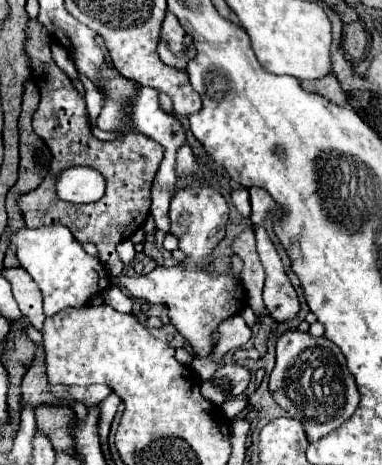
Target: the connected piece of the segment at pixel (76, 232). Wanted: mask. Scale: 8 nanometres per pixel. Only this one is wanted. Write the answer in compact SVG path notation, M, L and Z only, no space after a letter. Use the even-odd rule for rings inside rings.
M29 21L29 37L25 46L25 53L29 57L31 79L37 83L41 91L41 103L33 115L33 131L45 141L49 147L53 159L49 165L49 173L43 179L43 183L25 193L17 199L19 209L23 213L23 219L27 227L41 227L41 225L53 225L61 223L71 229L73 237L79 243L95 243L99 249L99 259L105 265L107 273L111 277L119 277L123 271L123 263L119 255L115 253L115 245L119 241L129 239L137 227L145 223L151 207L151 183L155 179L155 173L159 169L159 163L163 159L163 149L157 145L157 141L151 141L139 131L123 129L113 141L99 141L91 133L91 121L85 105L85 97L79 95L71 79L55 65L49 41L47 41L47 29L37 21ZM73 165L85 165L97 169L105 181L107 181L107 195L91 205L75 205L75 203L63 203L55 197L55 179L61 173L61 169L73 167Z

